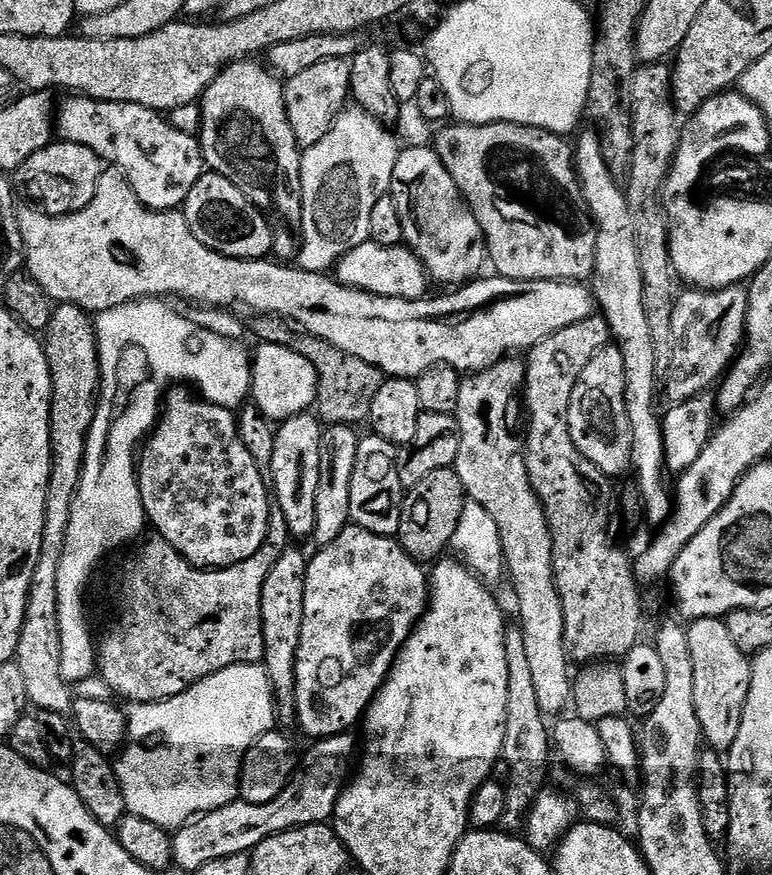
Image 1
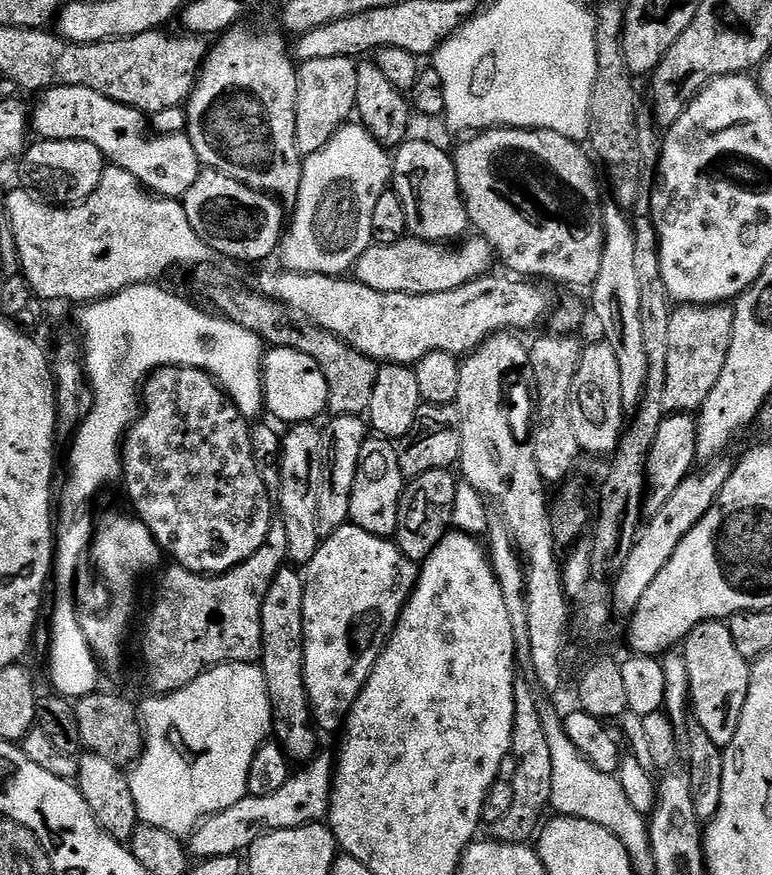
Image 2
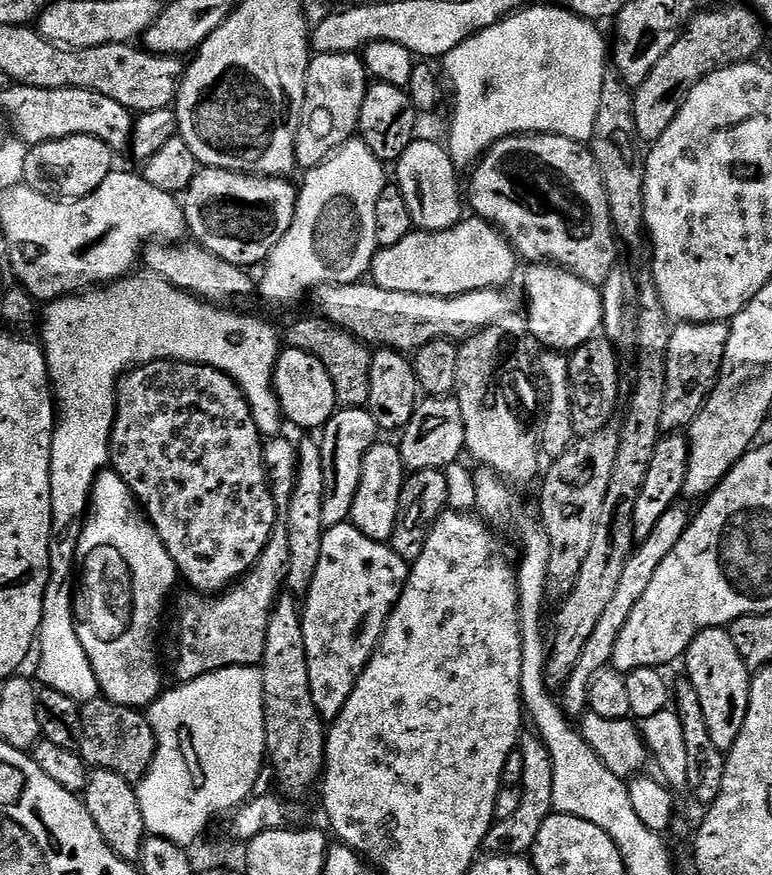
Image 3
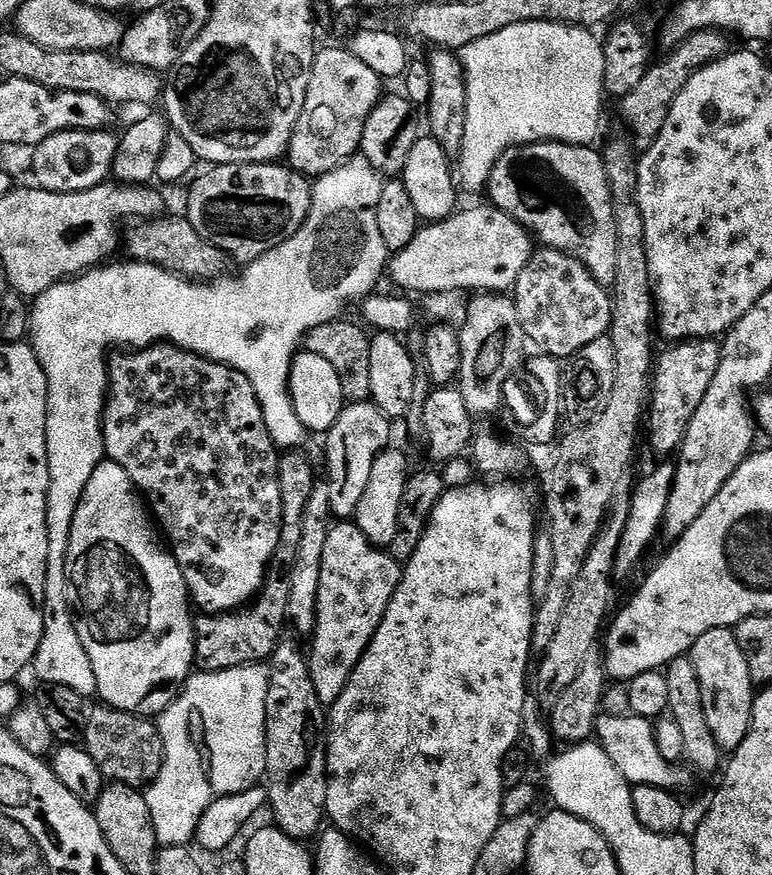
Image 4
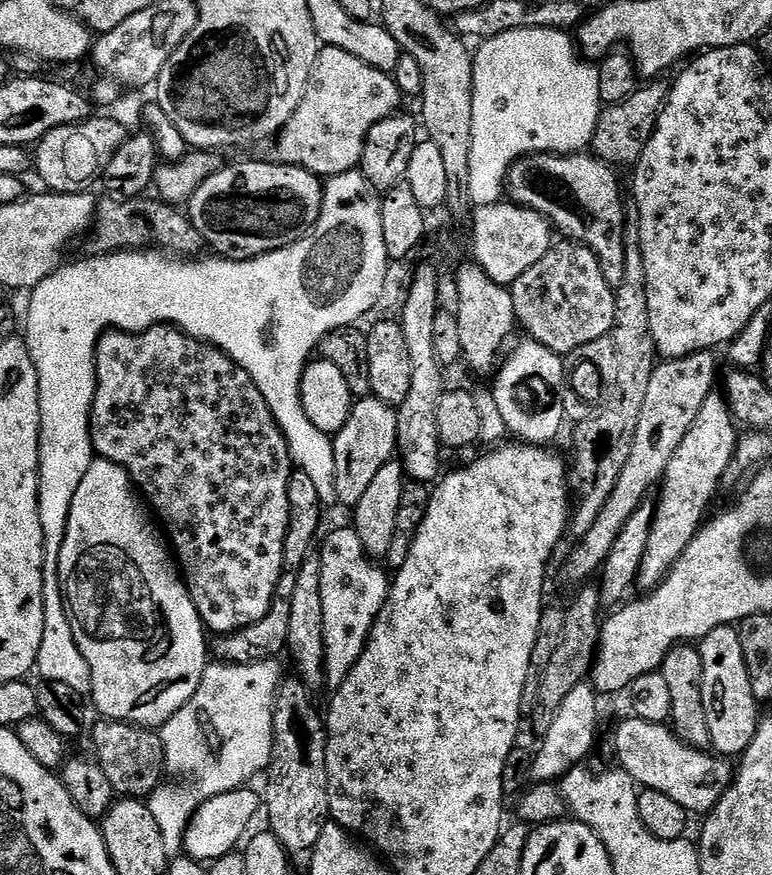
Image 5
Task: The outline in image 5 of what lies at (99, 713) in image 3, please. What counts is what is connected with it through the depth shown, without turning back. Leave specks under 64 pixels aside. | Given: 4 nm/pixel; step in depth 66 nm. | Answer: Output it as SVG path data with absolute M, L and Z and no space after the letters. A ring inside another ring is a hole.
M99 719L93 724L90 741L94 758L102 766L110 786L125 799L147 799L163 783L166 774L164 743L157 731L119 720Z

